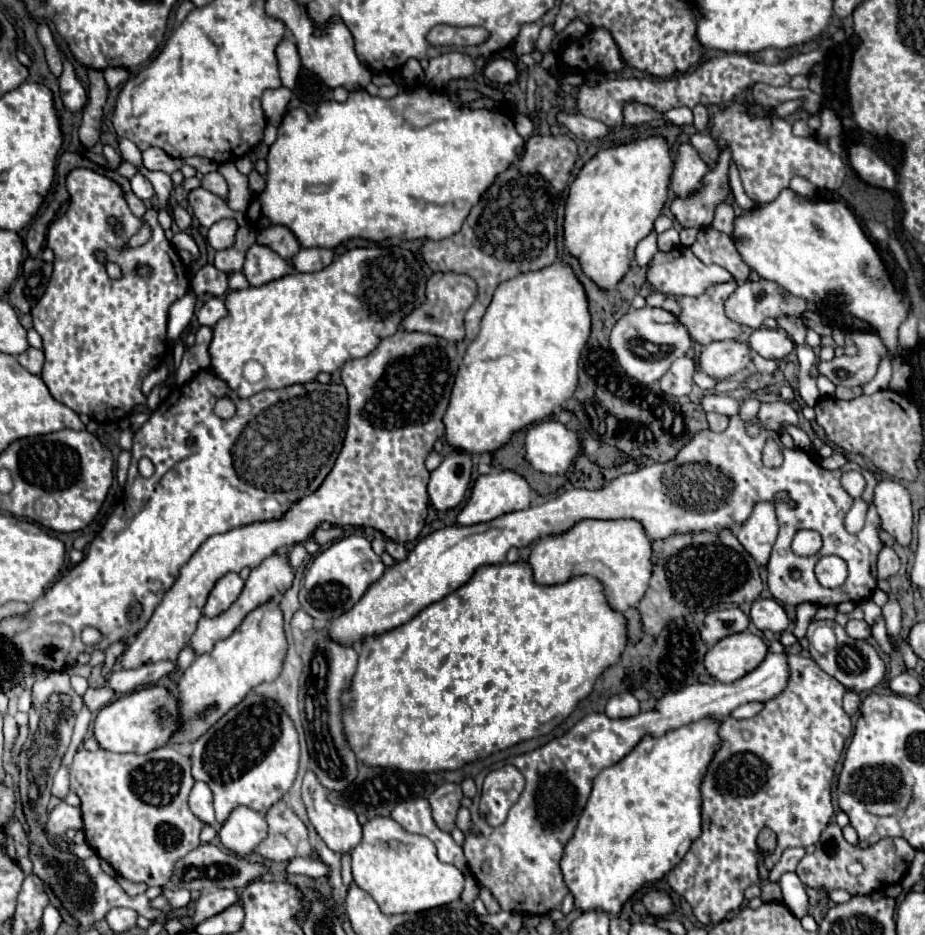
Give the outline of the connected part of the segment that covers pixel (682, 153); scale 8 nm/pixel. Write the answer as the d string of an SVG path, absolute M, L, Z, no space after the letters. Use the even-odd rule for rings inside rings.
M680 144L674 154L672 170L672 190L676 196L688 196L698 190L702 176L708 172L708 164L700 158L692 144Z

